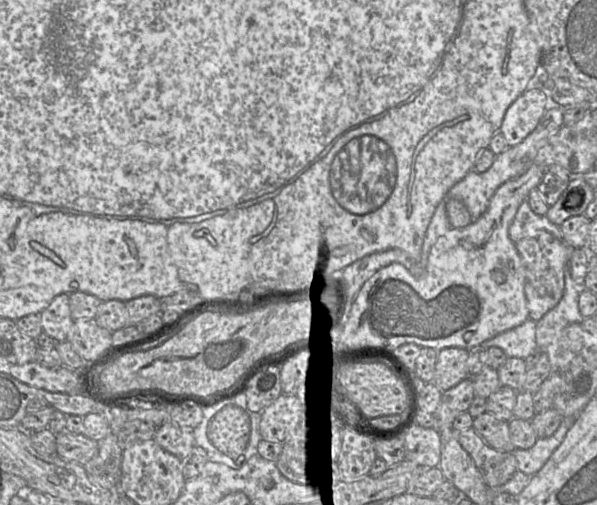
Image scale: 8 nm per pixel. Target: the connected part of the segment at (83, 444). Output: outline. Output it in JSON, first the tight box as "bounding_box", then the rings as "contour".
{"bounding_box":[56,432,98,465],"contour":[[[61,432],[56,435],[57,455],[70,463],[86,465],[98,452],[98,442],[84,435]]]}

